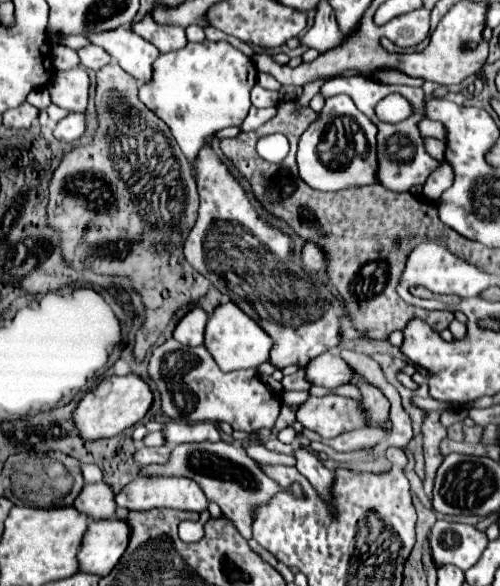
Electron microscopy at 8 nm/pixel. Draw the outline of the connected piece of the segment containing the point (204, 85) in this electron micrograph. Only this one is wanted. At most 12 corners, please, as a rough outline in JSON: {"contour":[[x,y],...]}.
{"contour":[[229,42],[161,54],[139,100],[193,164],[239,126],[255,62]]}

